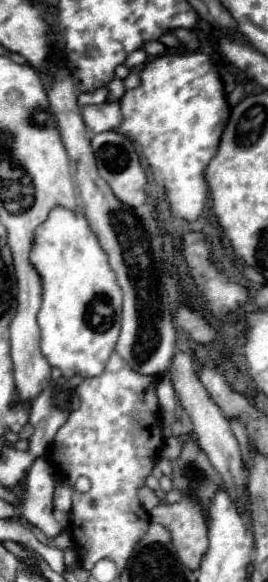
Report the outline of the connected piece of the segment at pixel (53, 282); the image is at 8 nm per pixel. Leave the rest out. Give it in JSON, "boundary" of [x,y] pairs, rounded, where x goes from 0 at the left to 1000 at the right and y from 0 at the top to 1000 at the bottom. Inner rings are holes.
{"boundary":[[[201,354],[172,381],[127,399],[112,450],[157,481],[142,560],[164,615],[187,629],[224,632],[246,649],[381,643],[448,574],[455,498],[321,371]]]}

